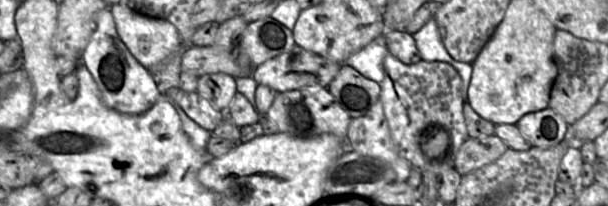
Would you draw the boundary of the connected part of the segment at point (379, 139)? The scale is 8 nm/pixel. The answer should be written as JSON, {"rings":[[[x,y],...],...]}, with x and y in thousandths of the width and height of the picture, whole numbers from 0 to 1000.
{"rings":[[[625,481],[602,558],[577,573],[569,709],[594,752],[640,786],[653,850],[650,883],[669,879],[679,820],[676,791],[656,752]]]}

